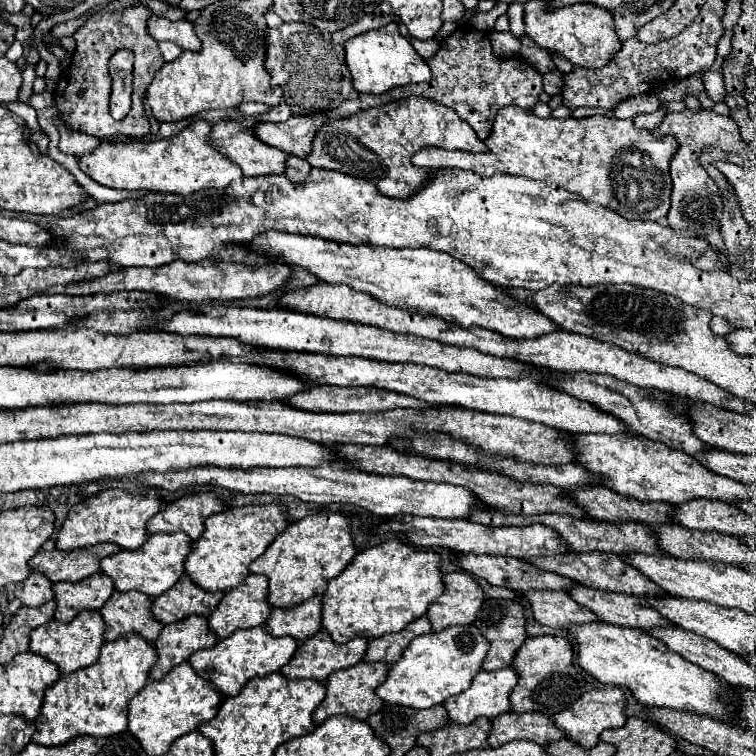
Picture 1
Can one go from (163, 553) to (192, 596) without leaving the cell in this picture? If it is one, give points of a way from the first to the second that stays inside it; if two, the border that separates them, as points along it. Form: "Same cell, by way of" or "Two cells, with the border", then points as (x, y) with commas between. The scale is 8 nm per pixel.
Two cells, with the border (152, 599), (164, 594), (185, 573)

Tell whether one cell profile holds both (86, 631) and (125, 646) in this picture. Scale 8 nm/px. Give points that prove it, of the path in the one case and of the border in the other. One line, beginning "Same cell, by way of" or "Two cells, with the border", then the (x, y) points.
Two cells, with the border (62, 675), (72, 674), (77, 672), (77, 670), (83, 670), (83, 668), (88, 668), (91, 664), (94, 664), (99, 657), (104, 641)

